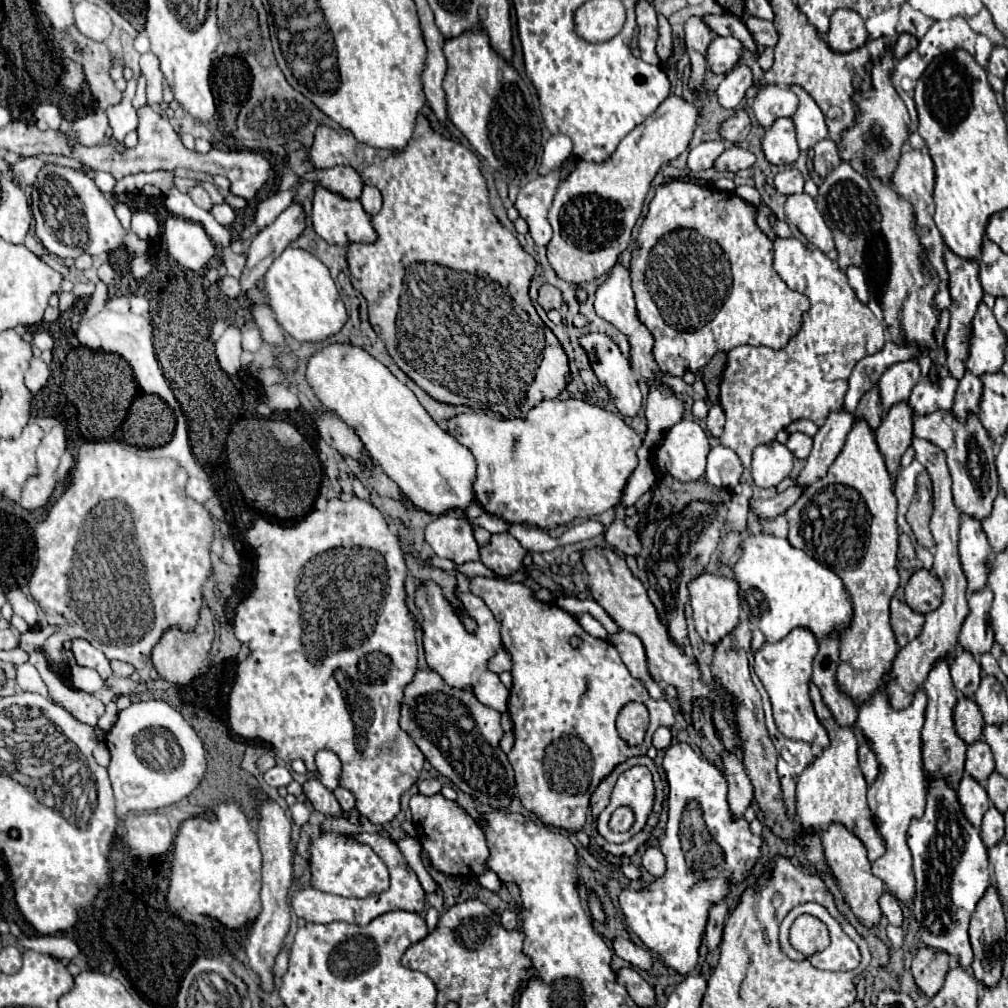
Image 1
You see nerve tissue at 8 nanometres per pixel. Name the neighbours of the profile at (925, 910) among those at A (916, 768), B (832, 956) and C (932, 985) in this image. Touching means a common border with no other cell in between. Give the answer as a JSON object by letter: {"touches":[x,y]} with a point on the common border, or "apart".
{"A":{"touches":[907,843]},"B":"apart","C":{"touches":[938,949]}}

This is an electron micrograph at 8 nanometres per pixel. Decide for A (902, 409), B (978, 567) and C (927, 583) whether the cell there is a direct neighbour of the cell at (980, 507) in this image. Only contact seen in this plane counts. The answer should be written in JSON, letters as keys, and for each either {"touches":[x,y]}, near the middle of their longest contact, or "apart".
{"A":{"touches":[912,425]},"B":{"touches":[971,516]},"C":"apart"}

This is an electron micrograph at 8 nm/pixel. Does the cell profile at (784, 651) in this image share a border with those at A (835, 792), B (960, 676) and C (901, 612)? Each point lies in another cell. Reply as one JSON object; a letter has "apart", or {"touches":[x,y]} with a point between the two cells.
{"A":{"touches":[817,716]},"B":"apart","C":"apart"}

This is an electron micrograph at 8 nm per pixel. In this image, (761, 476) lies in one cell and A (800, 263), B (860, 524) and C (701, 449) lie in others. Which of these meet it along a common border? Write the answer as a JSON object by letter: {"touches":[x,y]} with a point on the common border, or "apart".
{"A":{"touches":[755,447]},"B":"apart","C":"apart"}

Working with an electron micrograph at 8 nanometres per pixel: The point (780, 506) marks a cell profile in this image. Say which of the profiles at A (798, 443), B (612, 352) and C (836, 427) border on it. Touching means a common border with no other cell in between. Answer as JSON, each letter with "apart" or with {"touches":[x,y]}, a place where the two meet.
{"A":"apart","B":"apart","C":{"touches":[798,485]}}

